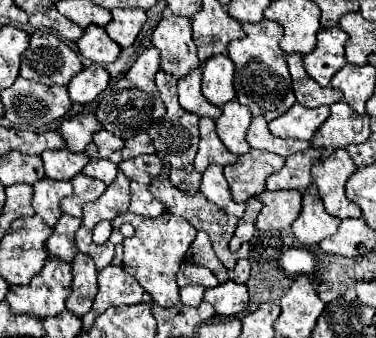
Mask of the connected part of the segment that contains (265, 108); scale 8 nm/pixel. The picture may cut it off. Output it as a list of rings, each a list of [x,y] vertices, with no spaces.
[[[261,20],[257,24],[243,22],[245,38],[233,40],[227,46],[227,54],[235,64],[235,92],[239,104],[247,106],[253,116],[263,116],[267,122],[283,116],[293,104],[295,94],[291,88],[291,76],[287,70],[285,56],[279,48],[281,28],[271,20]]]

